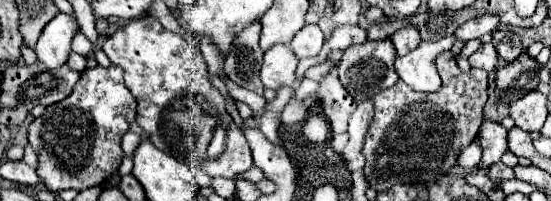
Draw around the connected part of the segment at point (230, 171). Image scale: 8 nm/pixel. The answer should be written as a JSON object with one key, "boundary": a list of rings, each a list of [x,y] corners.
{"boundary":[[[234,121],[222,123],[226,129],[226,149],[216,161],[202,161],[202,171],[208,173],[210,177],[226,177],[234,179],[242,173],[246,173],[254,161],[252,161],[252,151],[248,147],[246,137],[242,131],[236,127]]]}

